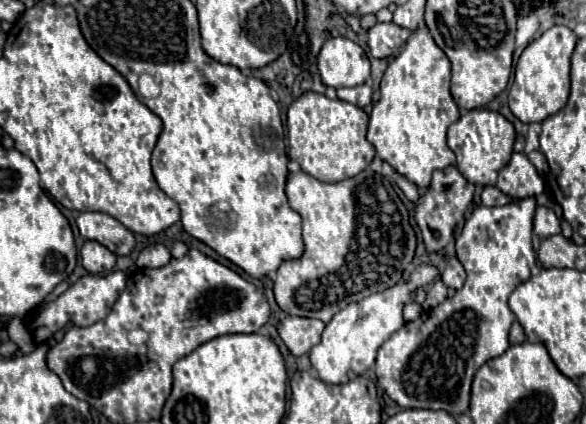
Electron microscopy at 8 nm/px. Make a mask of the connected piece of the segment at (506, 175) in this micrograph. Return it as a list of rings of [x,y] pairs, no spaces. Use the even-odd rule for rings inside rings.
[[[513,153],[511,161],[499,171],[497,189],[513,199],[543,193],[543,181],[525,153]]]

